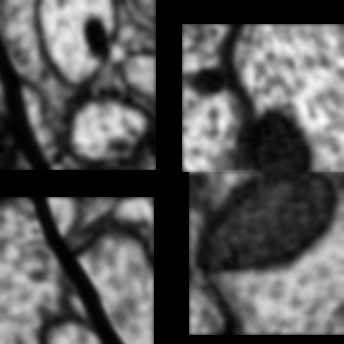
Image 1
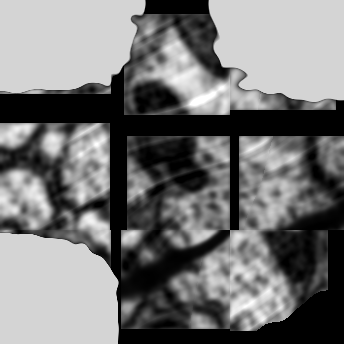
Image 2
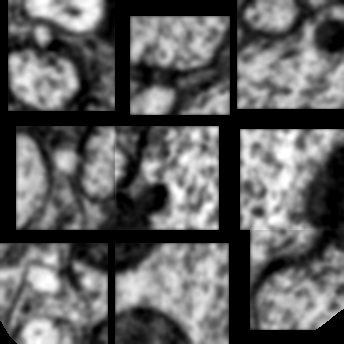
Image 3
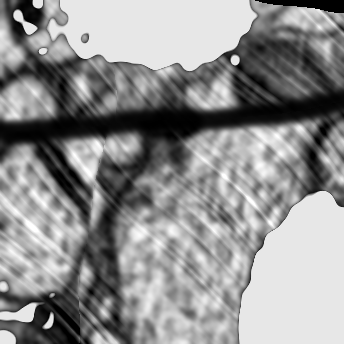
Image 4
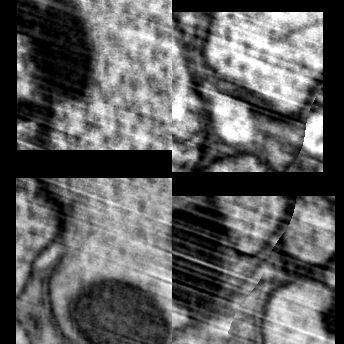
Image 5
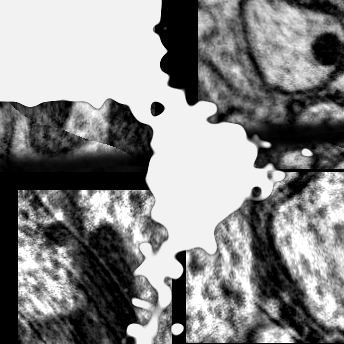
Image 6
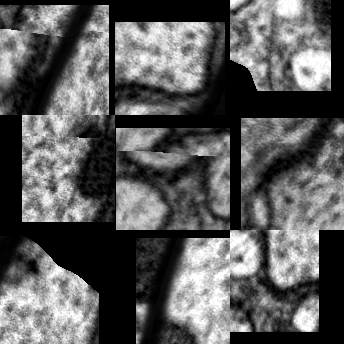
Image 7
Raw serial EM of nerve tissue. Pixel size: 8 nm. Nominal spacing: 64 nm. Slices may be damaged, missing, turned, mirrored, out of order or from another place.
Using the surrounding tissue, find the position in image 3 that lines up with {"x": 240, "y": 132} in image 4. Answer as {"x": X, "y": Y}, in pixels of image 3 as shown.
{"x": 191, "y": 264}

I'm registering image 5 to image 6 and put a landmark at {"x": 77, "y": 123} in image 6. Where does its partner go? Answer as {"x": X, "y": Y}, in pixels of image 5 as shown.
{"x": 151, "y": 285}

